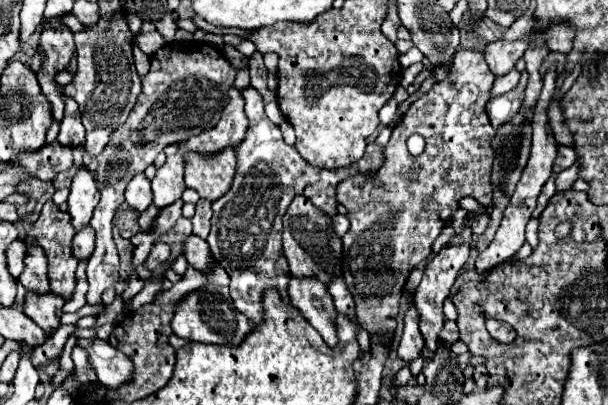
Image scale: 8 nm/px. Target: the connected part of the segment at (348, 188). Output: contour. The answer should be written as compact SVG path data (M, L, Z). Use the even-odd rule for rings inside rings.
M460 49L454 55L450 75L432 85L418 101L412 103L402 121L392 129L392 137L386 145L386 161L376 177L348 177L338 185L338 203L346 207L350 219L350 231L342 237L344 241L344 281L348 291L356 301L356 317L368 331L392 333L396 329L396 315L400 309L400 299L404 293L404 283L412 269L432 253L432 243L440 231L450 223L452 213L460 209L462 197L474 197L480 205L492 205L492 185L490 169L494 161L494 149L490 139L494 129L486 115L484 105L490 99L494 77L484 61L484 53L478 49ZM412 133L420 133L426 139L426 149L422 155L412 157L406 149L406 139Z

